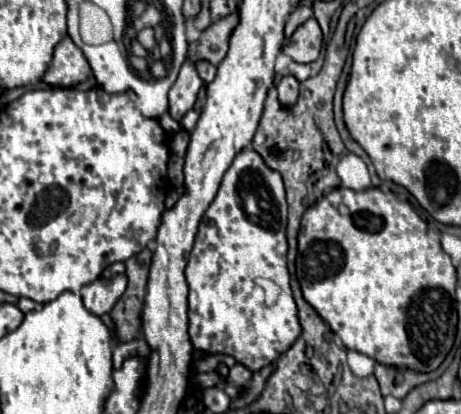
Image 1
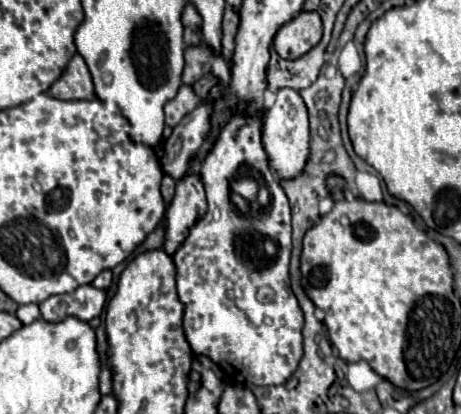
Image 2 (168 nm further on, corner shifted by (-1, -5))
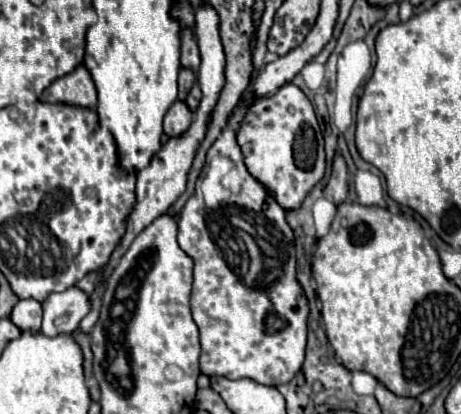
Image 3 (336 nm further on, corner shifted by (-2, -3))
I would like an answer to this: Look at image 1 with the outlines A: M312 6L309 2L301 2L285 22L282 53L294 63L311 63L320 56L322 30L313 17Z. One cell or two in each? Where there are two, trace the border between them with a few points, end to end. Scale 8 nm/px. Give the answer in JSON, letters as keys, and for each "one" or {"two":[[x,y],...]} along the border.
{"A":{"two":[[312,16],[303,22],[286,40]]}}

